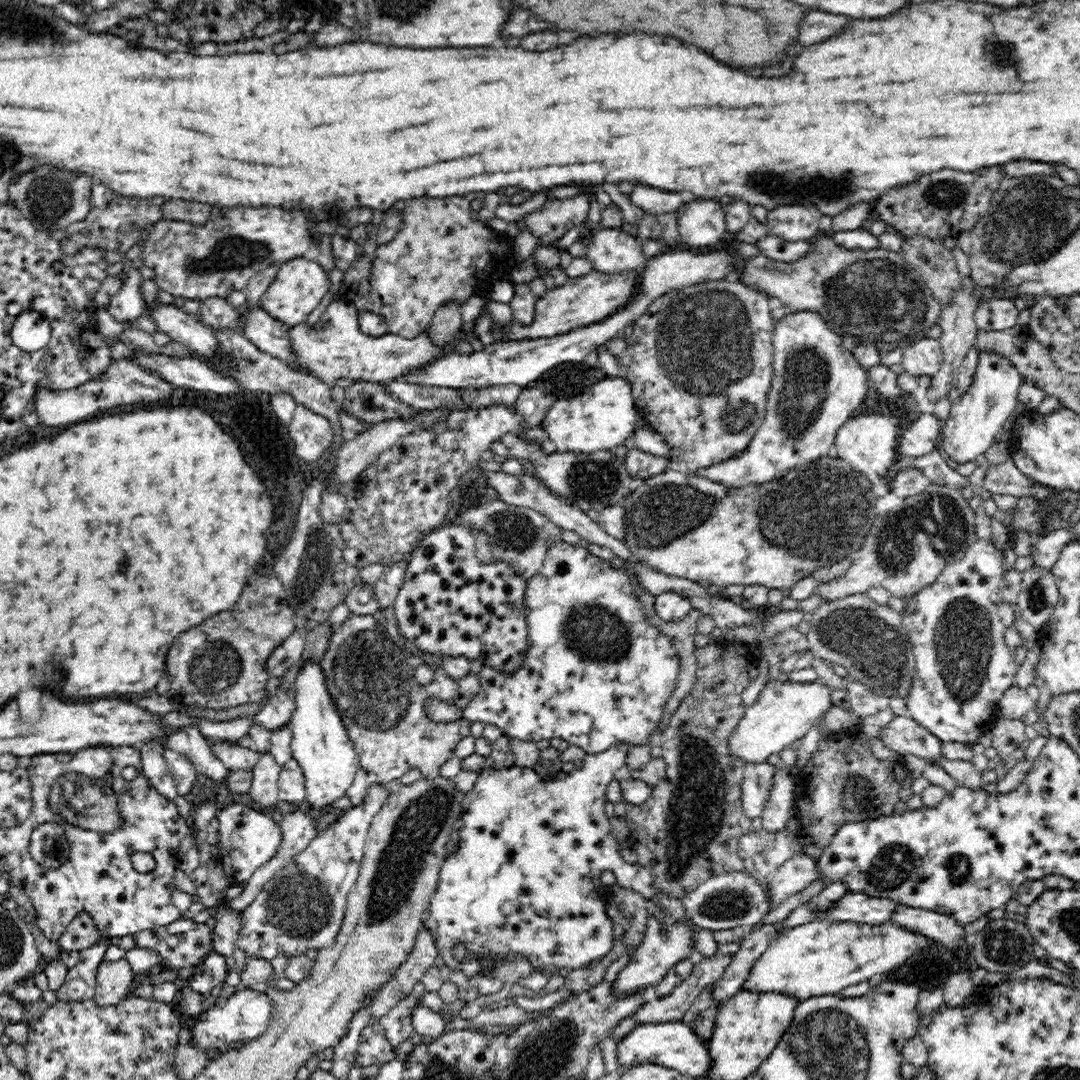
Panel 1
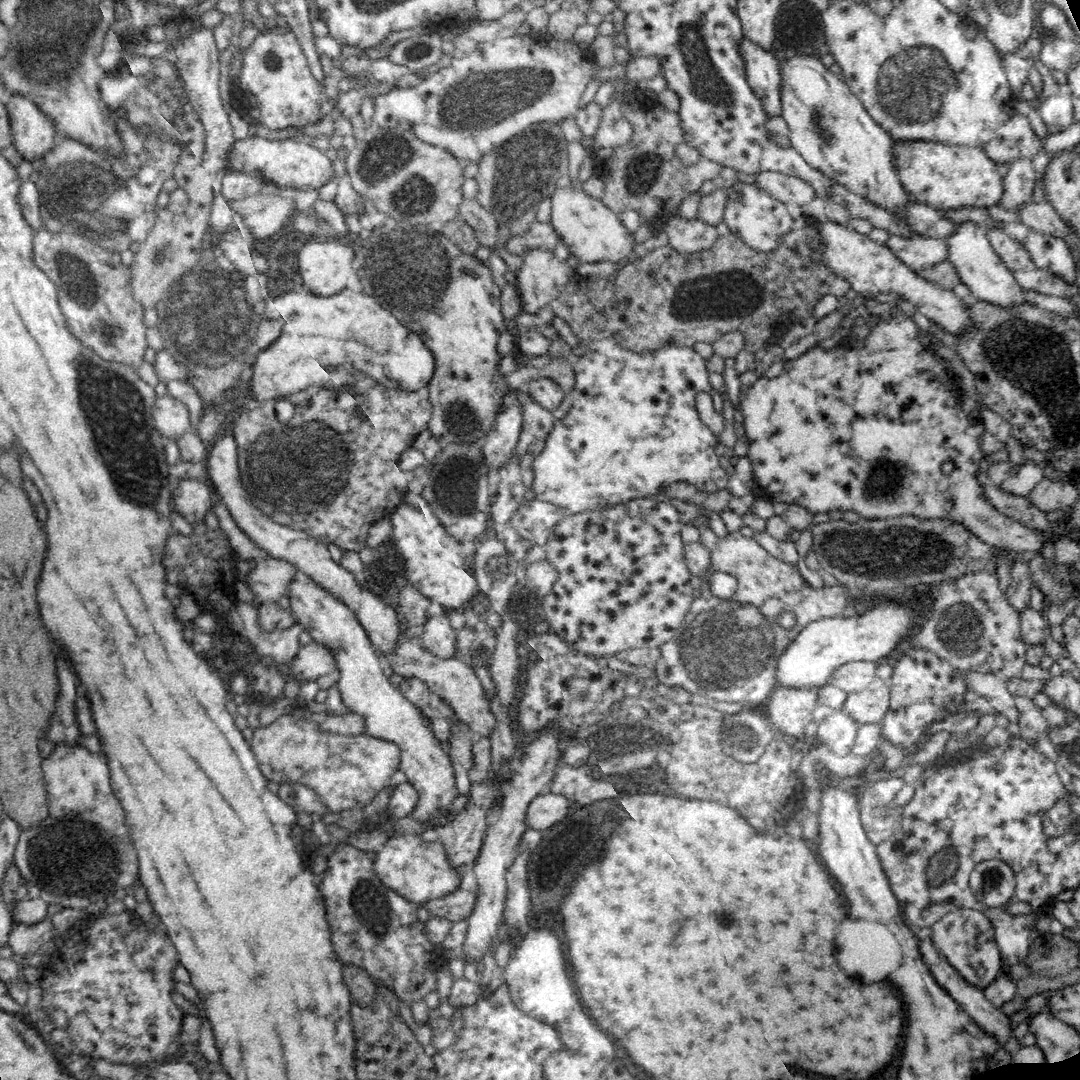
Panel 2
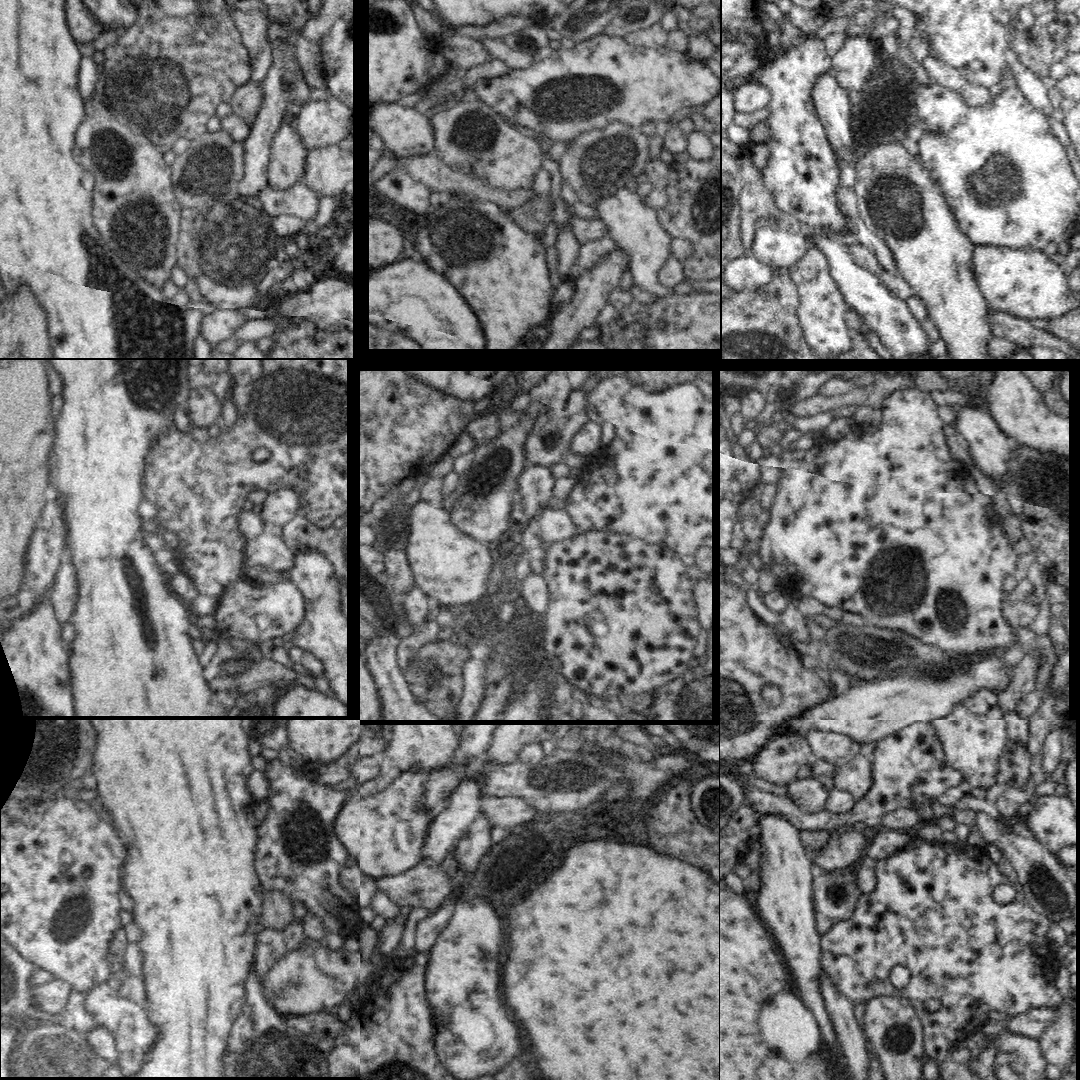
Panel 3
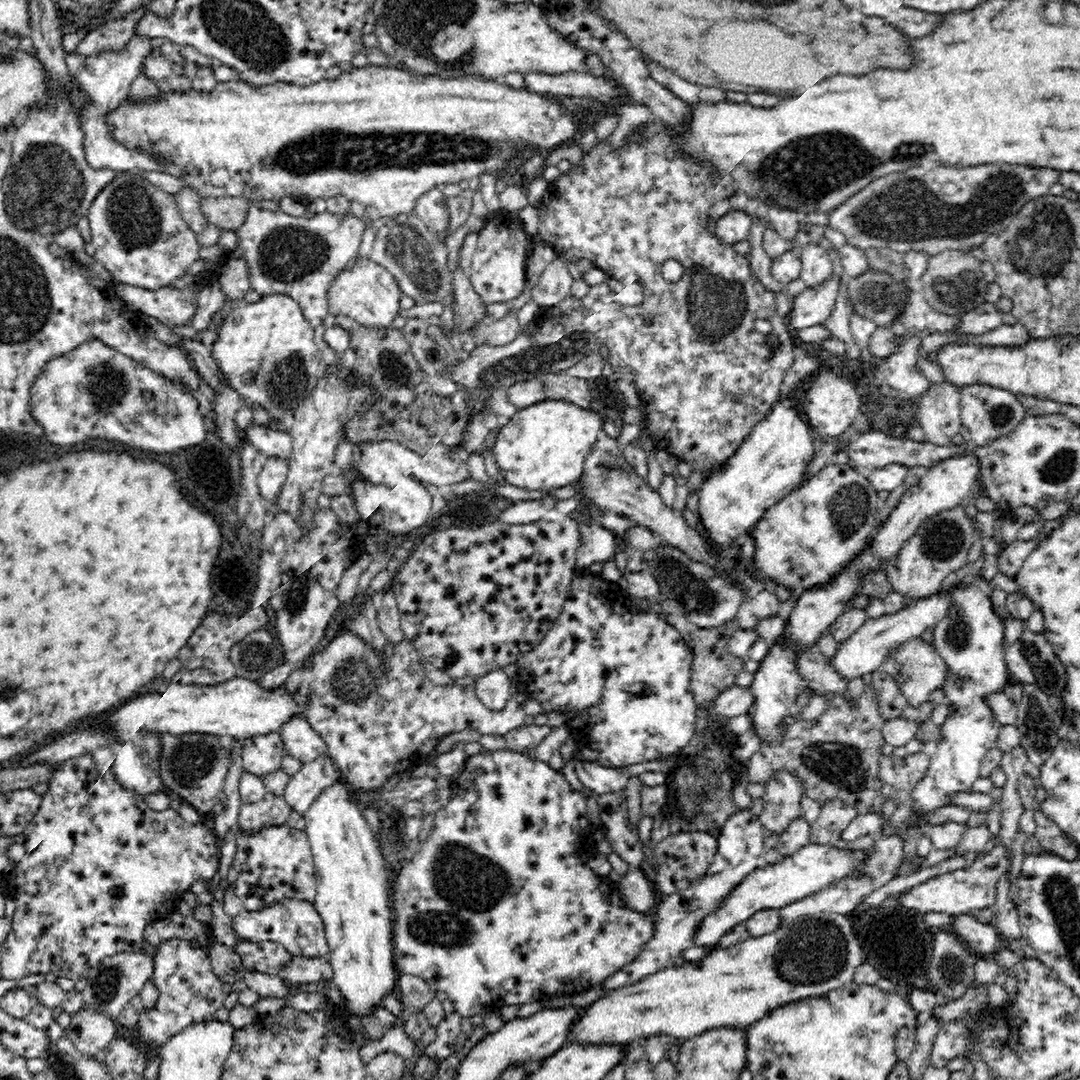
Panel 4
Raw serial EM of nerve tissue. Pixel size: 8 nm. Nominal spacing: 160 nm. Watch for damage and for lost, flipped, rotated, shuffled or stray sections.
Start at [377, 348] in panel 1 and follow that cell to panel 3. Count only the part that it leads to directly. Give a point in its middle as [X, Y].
[325, 632]

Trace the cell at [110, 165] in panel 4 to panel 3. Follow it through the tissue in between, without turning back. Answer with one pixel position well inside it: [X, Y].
[136, 1035]

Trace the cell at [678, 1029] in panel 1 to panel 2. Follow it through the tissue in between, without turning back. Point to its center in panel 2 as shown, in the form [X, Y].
[986, 274]

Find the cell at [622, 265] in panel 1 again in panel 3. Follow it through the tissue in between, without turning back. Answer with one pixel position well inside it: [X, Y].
[281, 506]

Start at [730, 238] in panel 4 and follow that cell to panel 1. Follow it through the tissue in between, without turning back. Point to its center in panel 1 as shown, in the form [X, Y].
[702, 223]

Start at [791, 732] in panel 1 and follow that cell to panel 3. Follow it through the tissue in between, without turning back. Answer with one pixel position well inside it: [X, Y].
[632, 223]

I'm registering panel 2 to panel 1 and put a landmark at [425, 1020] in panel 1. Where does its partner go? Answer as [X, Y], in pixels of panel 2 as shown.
[1023, 469]

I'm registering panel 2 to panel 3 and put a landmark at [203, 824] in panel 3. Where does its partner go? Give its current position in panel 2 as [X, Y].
[259, 899]

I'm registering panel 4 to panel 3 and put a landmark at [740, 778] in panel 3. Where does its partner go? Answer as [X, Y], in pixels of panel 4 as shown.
[285, 686]

